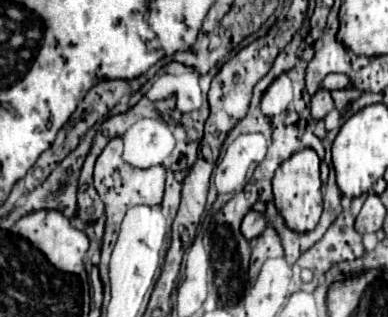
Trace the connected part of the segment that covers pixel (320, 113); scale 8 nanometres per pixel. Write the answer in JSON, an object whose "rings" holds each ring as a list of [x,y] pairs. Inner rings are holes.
{"rings":[[[320,89],[320,91],[312,97],[312,109],[310,109],[312,119],[314,119],[314,121],[324,119],[326,113],[330,113],[332,109],[334,109],[334,101],[332,101],[332,97],[330,97],[330,91]]]}

